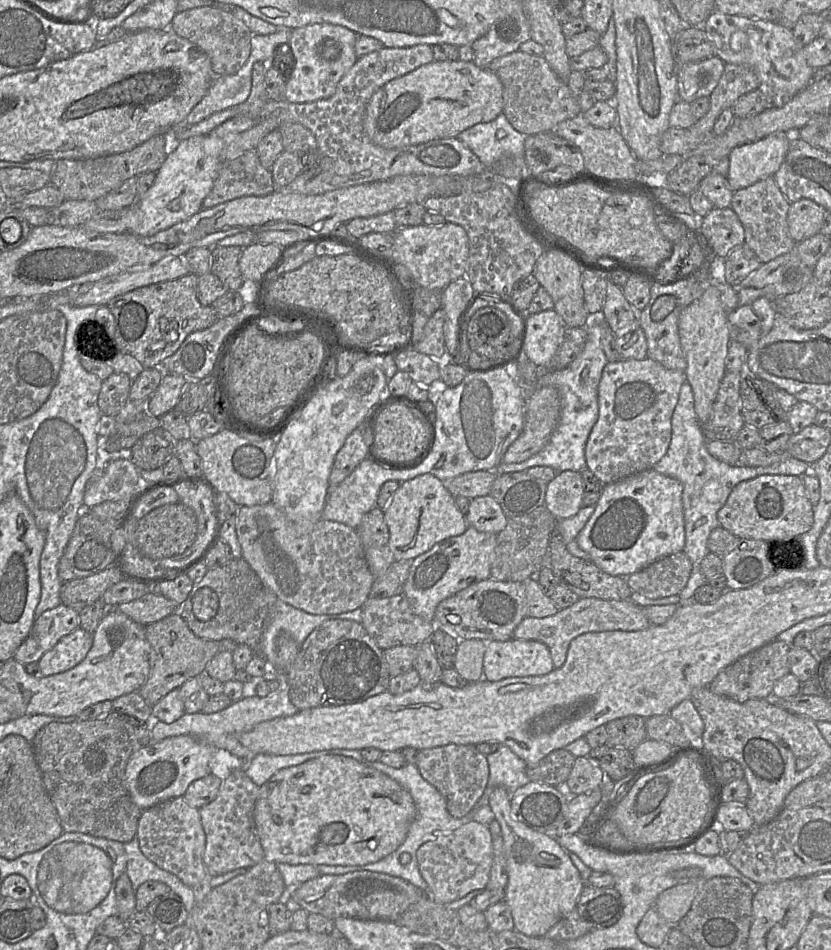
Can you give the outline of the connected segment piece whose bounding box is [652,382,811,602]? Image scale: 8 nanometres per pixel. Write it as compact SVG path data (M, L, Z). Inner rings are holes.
M685 382L679 392L678 401L671 418L671 440L664 456L652 467L665 476L678 480L683 487L682 505L684 516L685 546L683 551L692 563L692 570L686 586L680 592L681 602L693 601L694 592L707 583L701 572L700 564L710 552L707 541L710 532L720 526L717 513L724 506L732 489L741 481L753 479L760 475L793 475L804 476L810 472L810 465L794 457L769 466L736 466L728 465L709 454L706 449L701 424L695 410L691 386Z

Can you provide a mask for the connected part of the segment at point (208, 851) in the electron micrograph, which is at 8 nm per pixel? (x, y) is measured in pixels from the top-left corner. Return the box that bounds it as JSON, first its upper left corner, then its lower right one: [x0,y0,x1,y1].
[199,768,264,875]

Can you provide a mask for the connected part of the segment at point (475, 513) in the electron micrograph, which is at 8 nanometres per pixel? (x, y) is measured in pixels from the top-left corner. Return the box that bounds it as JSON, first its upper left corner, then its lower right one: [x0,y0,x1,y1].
[465,495,508,534]

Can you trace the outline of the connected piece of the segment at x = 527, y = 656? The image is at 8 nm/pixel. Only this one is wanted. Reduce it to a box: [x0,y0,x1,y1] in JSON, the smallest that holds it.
[483,639,555,682]

